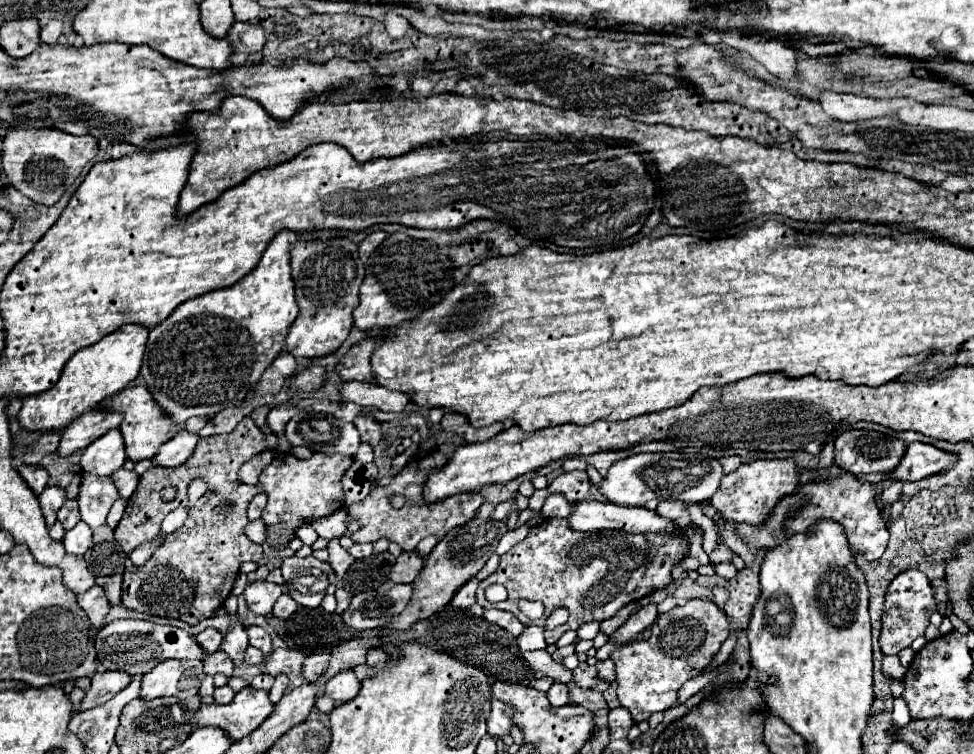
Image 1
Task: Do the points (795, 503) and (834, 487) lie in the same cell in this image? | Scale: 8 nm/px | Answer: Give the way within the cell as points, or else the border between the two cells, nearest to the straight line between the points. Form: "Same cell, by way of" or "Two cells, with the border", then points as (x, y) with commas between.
Same cell, by way of (806, 498)

